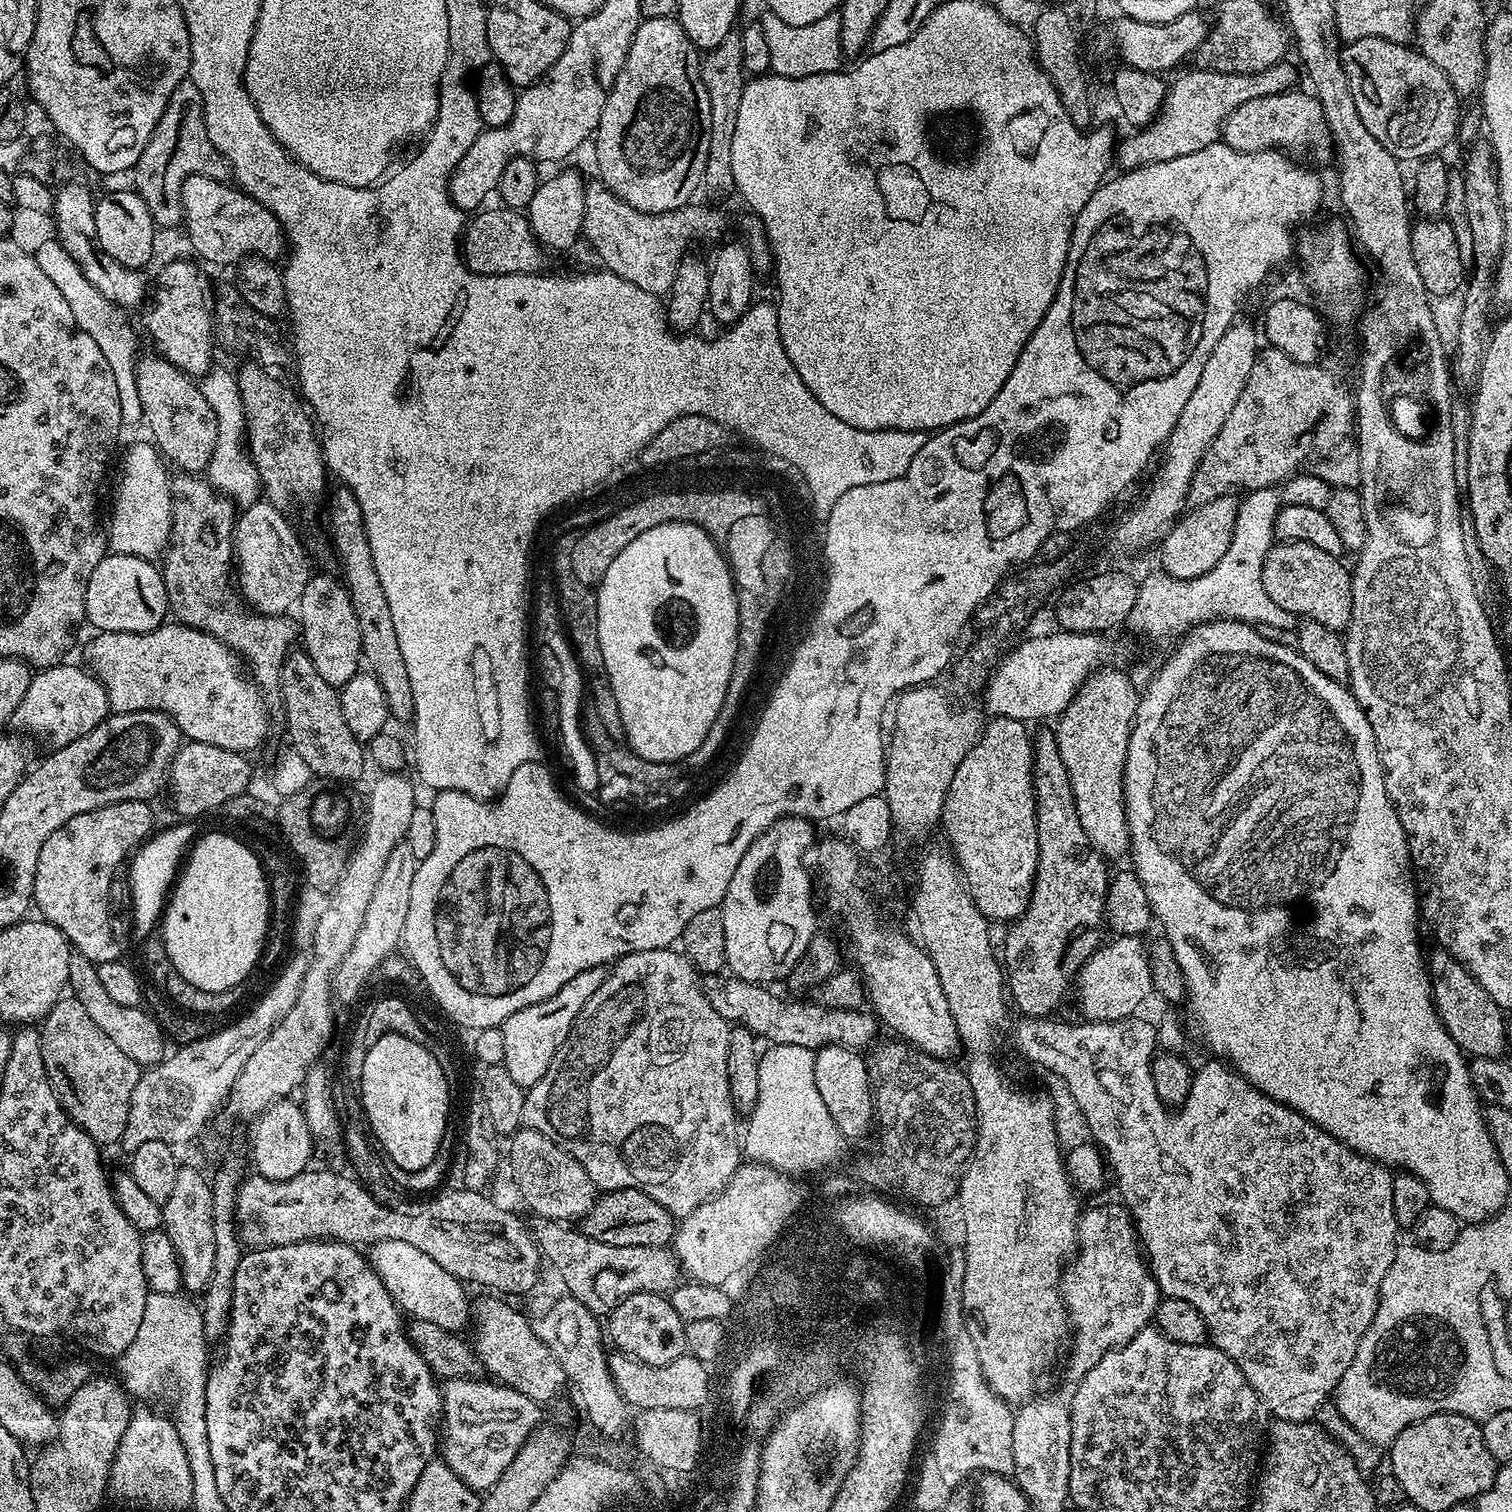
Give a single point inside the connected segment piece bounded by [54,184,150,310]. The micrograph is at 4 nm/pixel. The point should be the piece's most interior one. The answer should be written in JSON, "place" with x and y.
{"place":[74,208]}

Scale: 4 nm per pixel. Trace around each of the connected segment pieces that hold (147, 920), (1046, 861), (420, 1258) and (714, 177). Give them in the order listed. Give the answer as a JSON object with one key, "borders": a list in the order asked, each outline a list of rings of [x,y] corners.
{"borders":[[[[181,821],[170,828],[153,833],[133,853],[130,866],[130,896],[132,898],[132,938],[137,944],[149,939],[156,922],[163,917],[167,897],[177,879],[183,858],[191,844],[197,839],[200,830],[194,822]]],[[[1055,731],[1035,733],[1034,751],[1032,753],[1032,785],[1034,786],[1034,798],[1036,799],[1036,825],[1038,826],[1038,866],[1036,867],[1036,877],[1034,886],[1030,894],[1030,902],[1026,910],[1017,920],[1011,921],[1007,925],[1008,933],[1004,936],[1004,956],[1002,952],[1002,964],[1006,969],[1006,988],[1010,993],[1010,1000],[1017,1004],[1019,1010],[1025,1016],[1035,1016],[1037,1018],[1048,1018],[1053,1015],[1052,1011],[1064,1000],[1064,995],[1069,995],[1076,979],[1076,973],[1100,948],[1102,937],[1100,937],[1100,927],[1103,929],[1106,924],[1106,898],[1108,897],[1108,885],[1110,883],[1110,872],[1108,876],[1109,865],[1105,857],[1100,855],[1099,850],[1093,846],[1086,830],[1082,828],[1082,822],[1078,818],[1078,810],[1074,804],[1074,790],[1070,786],[1070,774],[1066,774],[1066,762],[1062,762],[1062,754],[1058,750]]],[[[387,1240],[378,1245],[380,1264],[378,1271],[388,1293],[394,1298],[401,1313],[417,1320],[434,1322],[434,1326],[442,1326],[442,1330],[463,1333],[464,1327],[470,1324],[469,1289],[454,1274],[442,1270],[430,1254],[422,1254],[407,1242]]],[[[732,31],[718,44],[709,49],[700,62],[700,77],[702,84],[706,87],[707,98],[710,100],[710,143],[709,153],[706,158],[706,170],[702,181],[703,191],[707,191],[714,198],[722,198],[735,191],[733,172],[733,138],[734,127],[738,118],[738,105],[741,102],[742,90],[746,83],[746,73],[744,71],[744,59],[742,58],[741,38],[737,31]]]]}

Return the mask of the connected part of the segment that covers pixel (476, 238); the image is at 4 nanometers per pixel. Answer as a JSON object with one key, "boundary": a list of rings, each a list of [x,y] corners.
{"boundary":[[[485,207],[473,215],[477,215],[473,220],[471,217],[467,221],[462,237],[464,263],[469,270],[482,276],[501,276],[511,272],[539,273],[542,245],[532,233],[527,215],[515,208],[495,207]]]}

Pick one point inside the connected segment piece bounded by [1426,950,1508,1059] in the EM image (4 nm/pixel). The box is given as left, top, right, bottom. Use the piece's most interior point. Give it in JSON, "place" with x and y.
{"place":[1472,1018]}

